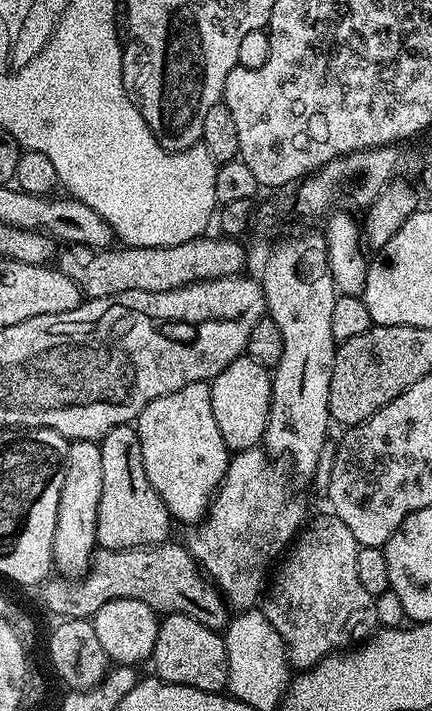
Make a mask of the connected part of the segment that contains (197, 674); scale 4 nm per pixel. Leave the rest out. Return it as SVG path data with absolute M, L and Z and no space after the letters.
M168 614L161 619L151 659L159 679L203 692L223 693L228 687L227 660L225 637L217 629L202 626L202 622L186 614Z

